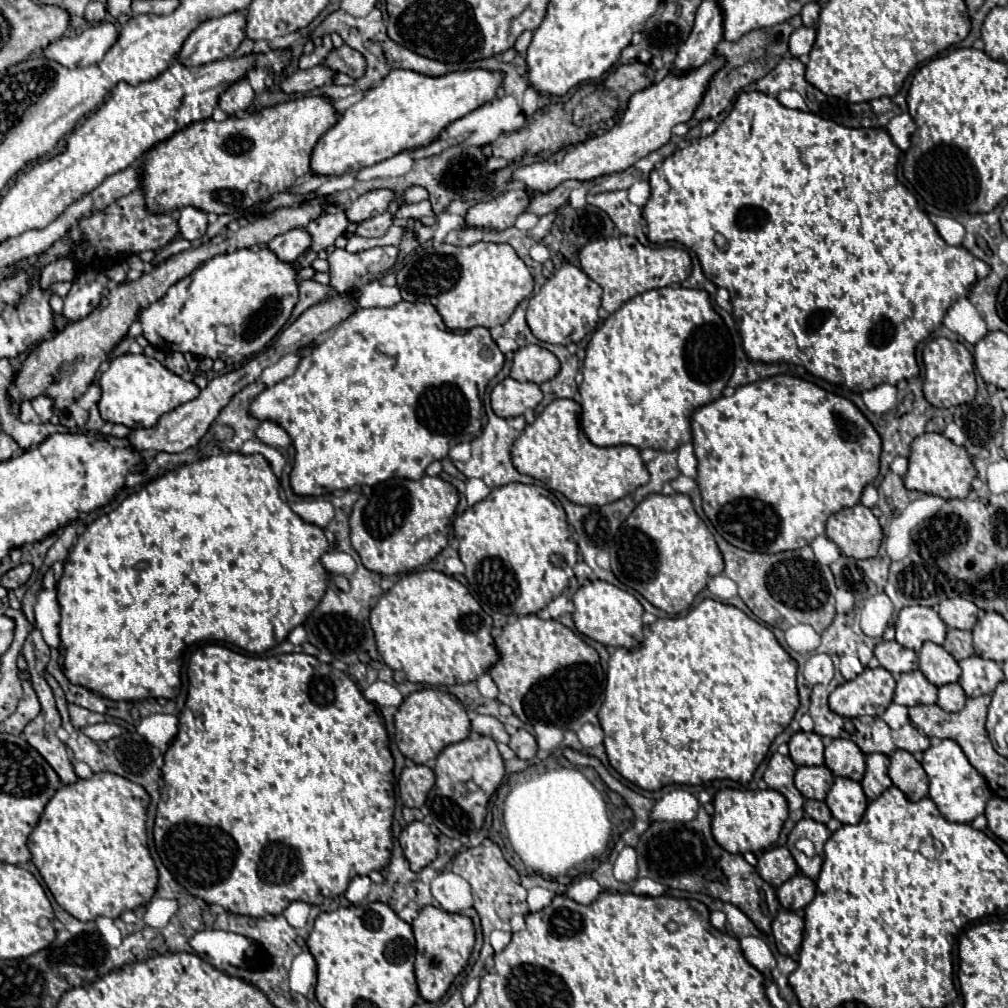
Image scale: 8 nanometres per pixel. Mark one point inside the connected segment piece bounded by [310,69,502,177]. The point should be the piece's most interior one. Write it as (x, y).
(406, 110)

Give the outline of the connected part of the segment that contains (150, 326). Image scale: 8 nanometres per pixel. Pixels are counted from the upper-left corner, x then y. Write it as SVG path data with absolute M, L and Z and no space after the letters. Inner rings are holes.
M268 247L260 249L240 249L234 253L218 255L210 261L206 261L202 267L198 267L190 277L180 279L176 285L168 289L168 293L158 299L148 309L142 309L138 315L138 321L142 323L144 337L160 349L160 343L168 349L180 351L180 353L192 353L196 357L210 357L210 359L222 359L224 363L240 363L242 359L262 353L268 349L268 345L274 341L274 337L282 331L286 321L292 315L294 305L298 303L298 271L292 263L286 263L276 257L274 251ZM227 330L234 334L232 345L218 343L216 331Z

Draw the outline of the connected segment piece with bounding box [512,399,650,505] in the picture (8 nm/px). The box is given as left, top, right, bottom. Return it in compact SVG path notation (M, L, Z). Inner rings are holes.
M554 399L514 443L514 467L542 481L550 491L562 493L576 505L606 505L648 483L650 473L640 457L640 449L632 445L594 445L580 427L580 411L582 407L574 399Z

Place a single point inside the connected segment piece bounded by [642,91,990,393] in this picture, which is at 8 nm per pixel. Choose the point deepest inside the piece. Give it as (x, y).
(830, 263)

